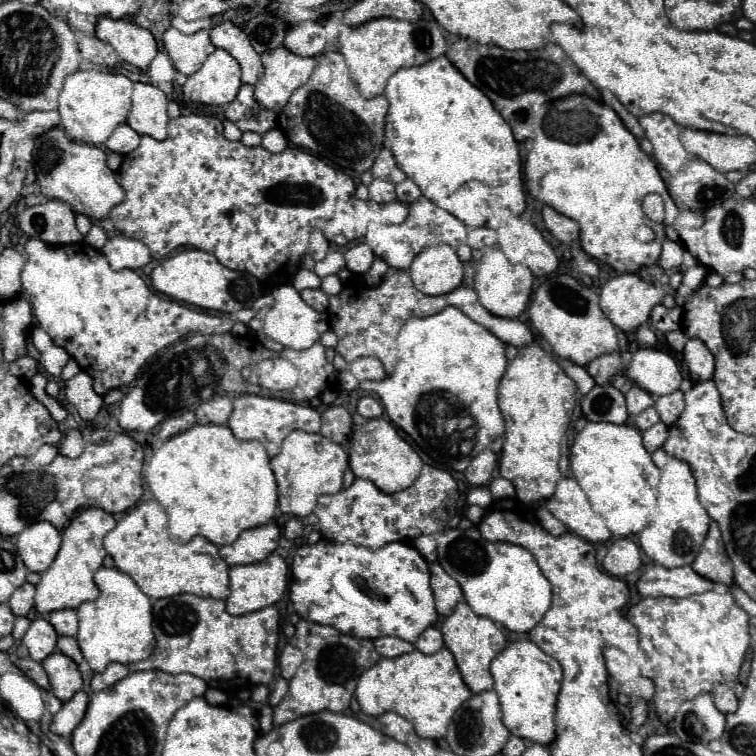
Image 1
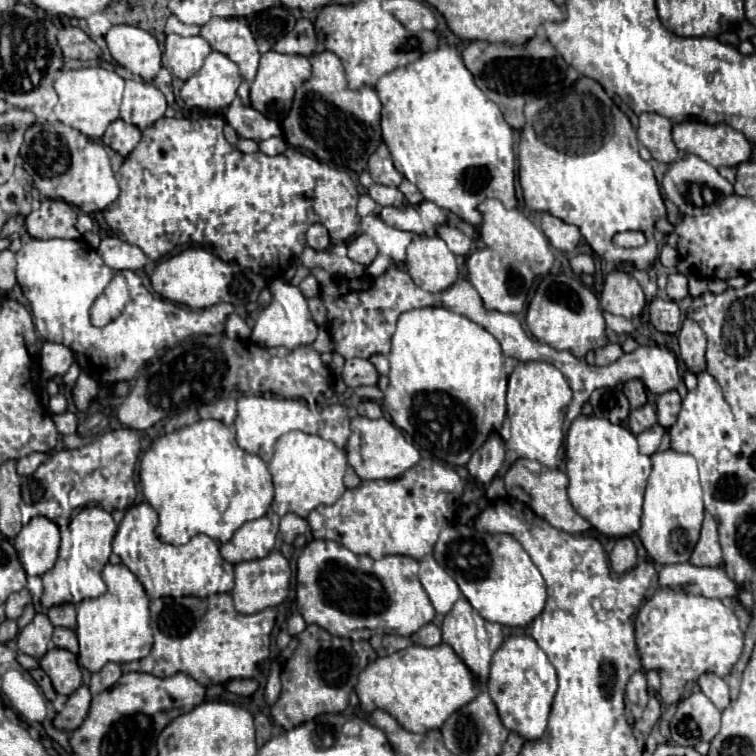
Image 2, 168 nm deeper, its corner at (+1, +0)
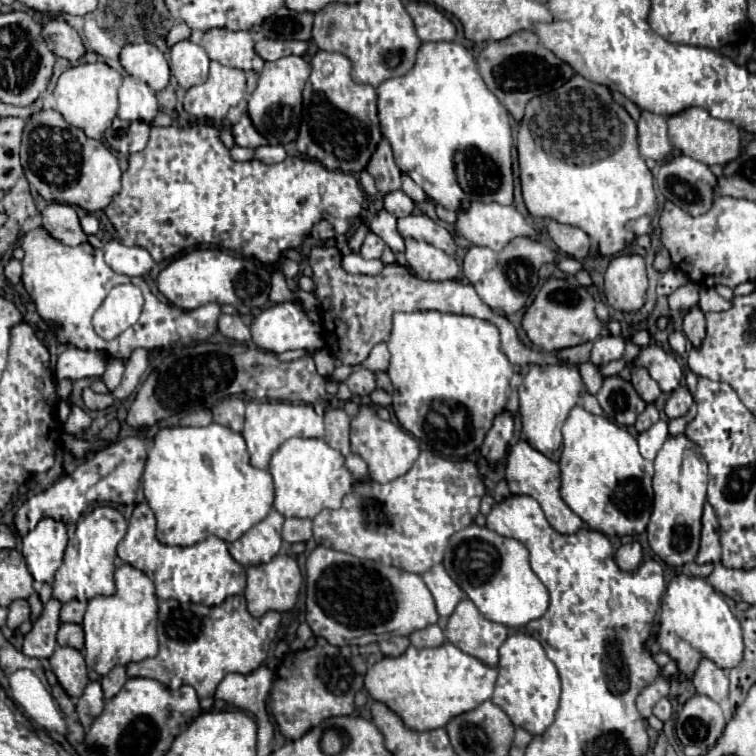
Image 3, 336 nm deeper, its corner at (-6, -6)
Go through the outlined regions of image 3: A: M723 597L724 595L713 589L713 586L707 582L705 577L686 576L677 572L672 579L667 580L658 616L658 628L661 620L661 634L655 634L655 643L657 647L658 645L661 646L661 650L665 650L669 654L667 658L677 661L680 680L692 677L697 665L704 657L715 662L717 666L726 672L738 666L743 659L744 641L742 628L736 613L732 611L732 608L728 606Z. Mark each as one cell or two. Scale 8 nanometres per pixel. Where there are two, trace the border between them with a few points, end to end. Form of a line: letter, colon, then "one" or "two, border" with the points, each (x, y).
A: one

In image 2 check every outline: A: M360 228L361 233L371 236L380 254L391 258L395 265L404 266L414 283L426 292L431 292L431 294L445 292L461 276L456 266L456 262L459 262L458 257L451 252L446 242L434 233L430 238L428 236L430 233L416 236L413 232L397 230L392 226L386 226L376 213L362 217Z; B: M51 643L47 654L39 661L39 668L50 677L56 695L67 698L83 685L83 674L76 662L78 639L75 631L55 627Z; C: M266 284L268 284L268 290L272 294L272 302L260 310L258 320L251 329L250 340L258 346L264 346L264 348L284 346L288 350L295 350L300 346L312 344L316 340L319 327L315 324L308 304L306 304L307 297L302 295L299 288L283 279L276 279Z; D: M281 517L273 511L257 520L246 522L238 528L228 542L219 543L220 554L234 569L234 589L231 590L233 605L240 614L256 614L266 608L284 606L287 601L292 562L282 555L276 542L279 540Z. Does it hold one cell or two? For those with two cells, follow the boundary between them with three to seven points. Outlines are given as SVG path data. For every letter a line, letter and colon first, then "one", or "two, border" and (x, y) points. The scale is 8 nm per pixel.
A: two, border (415, 235), (406, 248), (404, 265)
B: two, border (52, 646), (67, 649), (75, 655)
C: one
D: two, border (277, 547), (273, 548), (263, 557), (240, 561), (232, 566)

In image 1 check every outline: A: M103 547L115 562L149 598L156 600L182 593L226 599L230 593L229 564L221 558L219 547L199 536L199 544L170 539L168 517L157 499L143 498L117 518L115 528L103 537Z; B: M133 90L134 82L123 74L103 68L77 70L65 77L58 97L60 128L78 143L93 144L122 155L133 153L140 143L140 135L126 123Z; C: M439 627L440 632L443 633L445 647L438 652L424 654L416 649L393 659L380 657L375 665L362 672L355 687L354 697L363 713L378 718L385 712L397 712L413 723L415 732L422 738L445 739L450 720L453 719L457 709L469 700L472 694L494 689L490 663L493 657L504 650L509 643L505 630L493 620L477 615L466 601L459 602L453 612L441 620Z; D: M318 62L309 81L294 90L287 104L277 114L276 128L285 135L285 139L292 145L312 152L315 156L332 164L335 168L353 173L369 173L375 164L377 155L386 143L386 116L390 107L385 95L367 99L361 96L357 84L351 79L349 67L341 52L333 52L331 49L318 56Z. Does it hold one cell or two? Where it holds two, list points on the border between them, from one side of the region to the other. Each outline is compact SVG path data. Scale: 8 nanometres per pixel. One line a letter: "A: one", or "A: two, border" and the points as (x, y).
A: one
B: two, border (125, 123), (119, 124), (111, 132), (103, 146)
C: two, border (445, 647), (452, 653), (460, 673), (460, 678), (472, 693)
D: one

